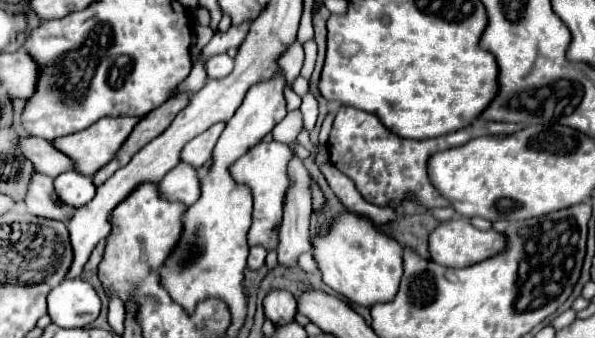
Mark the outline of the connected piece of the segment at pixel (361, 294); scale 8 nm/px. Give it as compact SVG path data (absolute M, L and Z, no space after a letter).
M341 214L329 230L317 234L313 256L323 274L323 282L339 296L359 306L371 308L373 302L389 302L399 290L403 276L403 248L399 242L385 238L385 234L377 234L377 228L367 218Z

